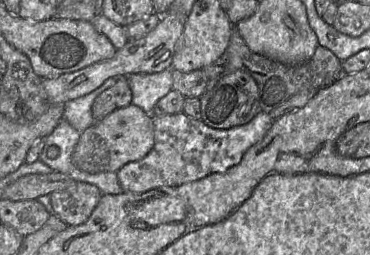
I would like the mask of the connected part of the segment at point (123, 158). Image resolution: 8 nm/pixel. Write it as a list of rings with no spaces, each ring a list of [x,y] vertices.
[[[129,104],[81,132],[72,154],[72,162],[77,169],[90,174],[117,172],[124,165],[144,158],[153,146],[153,116]]]

